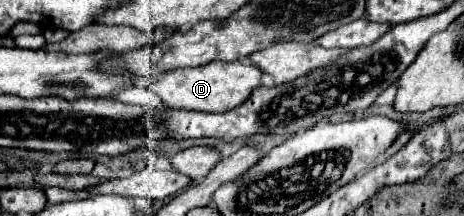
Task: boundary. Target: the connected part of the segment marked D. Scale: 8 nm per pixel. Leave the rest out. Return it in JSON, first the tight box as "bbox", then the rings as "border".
{"bbox":[151,62,261,112],"border":[[[209,62],[199,68],[179,68],[163,74],[155,82],[151,82],[151,90],[161,98],[161,102],[169,108],[185,108],[185,110],[201,110],[201,112],[227,112],[241,102],[245,102],[253,88],[261,84],[261,74],[257,66],[243,62]]]}

